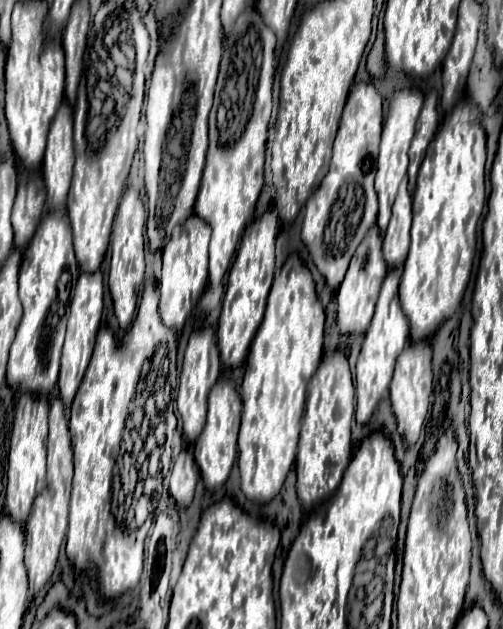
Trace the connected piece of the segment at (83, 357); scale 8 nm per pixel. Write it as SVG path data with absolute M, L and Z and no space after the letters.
M82 273L74 291L74 297L70 301L70 319L68 319L68 331L66 331L66 343L62 351L62 367L60 367L60 379L58 379L58 391L60 399L64 401L66 411L70 411L74 395L80 387L82 375L90 363L90 355L94 351L94 339L100 327L102 319L102 309L104 309L104 281L102 273Z

